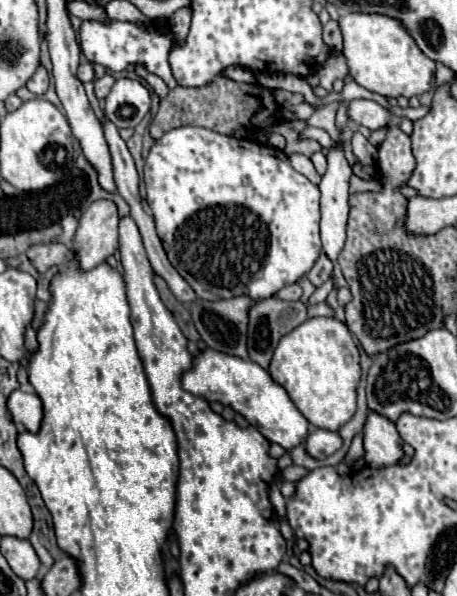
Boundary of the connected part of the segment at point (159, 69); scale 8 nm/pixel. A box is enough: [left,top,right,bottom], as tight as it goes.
[81,21,175,89]

